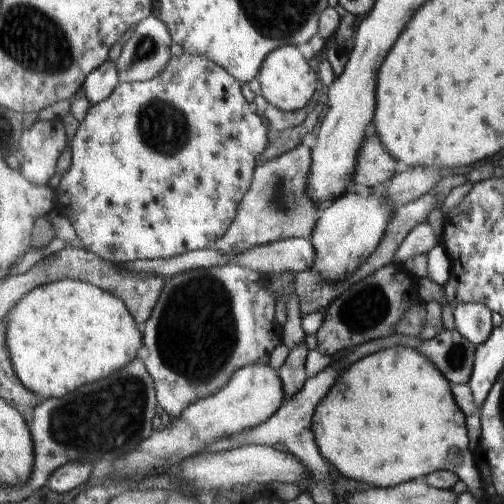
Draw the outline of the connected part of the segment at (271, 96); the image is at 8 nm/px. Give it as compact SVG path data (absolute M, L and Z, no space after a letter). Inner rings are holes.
M284 45L270 52L262 62L257 78L262 95L267 102L286 112L294 112L306 107L312 100L318 84L316 73L294 45Z

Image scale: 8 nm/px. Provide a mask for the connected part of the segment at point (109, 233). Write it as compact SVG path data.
M186 54L171 56L166 70L153 79L142 82L118 83L117 87L106 97L106 100L91 104L84 120L72 139L68 139L72 160L68 172L64 172L60 183L55 189L57 193L55 209L66 216L72 224L84 248L106 260L118 265L125 265L137 260L154 260L157 258L172 258L179 254L196 249L206 249L224 236L234 222L238 212L238 204L250 188L253 172L256 170L256 157L268 146L268 130L260 113L254 113L250 103L244 98L241 82L234 80L222 66L212 62L206 56Z

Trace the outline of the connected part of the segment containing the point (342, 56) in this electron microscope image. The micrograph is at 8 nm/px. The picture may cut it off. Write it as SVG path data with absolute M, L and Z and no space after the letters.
M350 13L342 16L336 32L330 37L330 40L326 40L328 42L326 58L330 62L336 78L342 74L349 56L354 50L356 20L356 16Z

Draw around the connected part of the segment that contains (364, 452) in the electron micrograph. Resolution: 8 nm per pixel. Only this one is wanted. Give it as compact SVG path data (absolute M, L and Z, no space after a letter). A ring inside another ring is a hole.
M398 346L387 348L386 350L379 350L374 354L357 360L349 367L343 369L343 371L340 370L340 376L338 376L336 384L330 388L330 392L327 392L326 398L316 407L316 412L314 412L314 416L312 417L312 432L320 454L325 460L328 460L332 466L335 466L336 470L338 470L342 476L352 478L352 480L356 480L356 482L366 482L366 484L374 487L390 488L400 483L423 479L437 470L445 470L453 472L459 480L464 481L468 486L467 491L472 493L472 496L474 496L478 502L484 496L484 491L481 489L482 481L480 472L478 472L478 468L474 466L472 452L468 449L465 414L458 408L454 400L450 382L440 370L438 370L424 354L418 352L417 349Z

